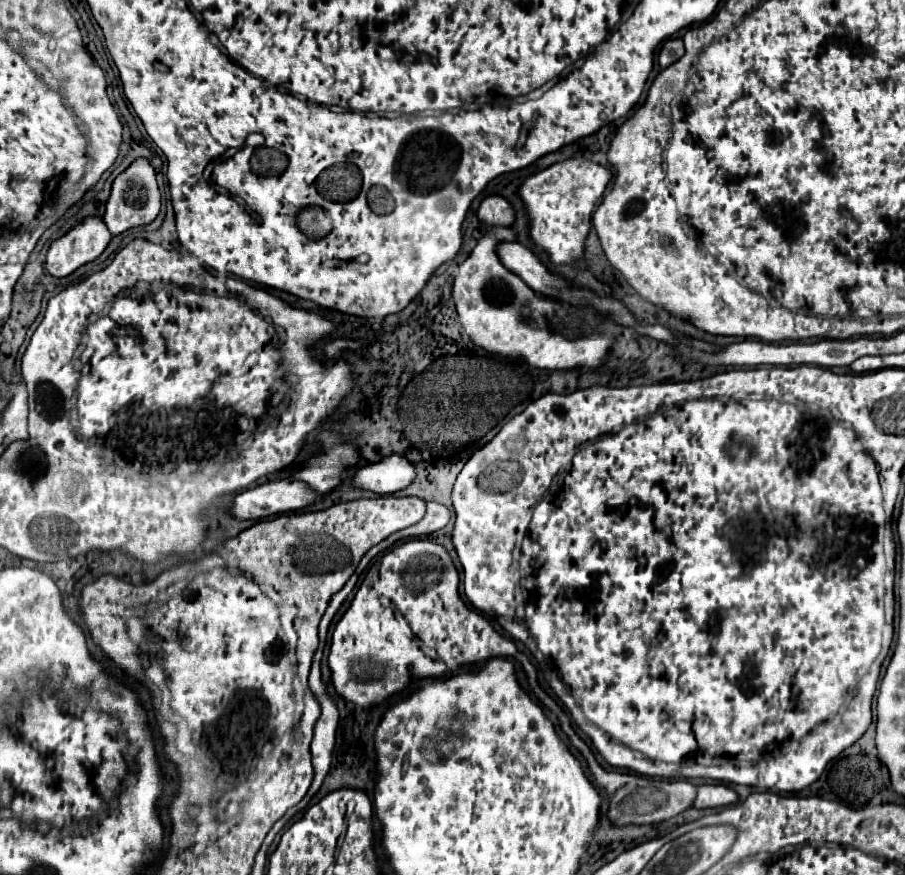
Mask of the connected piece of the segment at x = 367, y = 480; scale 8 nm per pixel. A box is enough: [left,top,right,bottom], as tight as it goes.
[353,455,415,495]

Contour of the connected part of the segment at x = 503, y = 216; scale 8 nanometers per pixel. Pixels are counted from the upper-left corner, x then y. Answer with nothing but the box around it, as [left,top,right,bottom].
[477,195,515,227]

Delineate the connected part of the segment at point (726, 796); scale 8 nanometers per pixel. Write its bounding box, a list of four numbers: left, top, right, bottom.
[695,785,739,809]

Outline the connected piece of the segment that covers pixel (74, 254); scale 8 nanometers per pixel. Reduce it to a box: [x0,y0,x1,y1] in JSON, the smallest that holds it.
[47,217,111,277]

